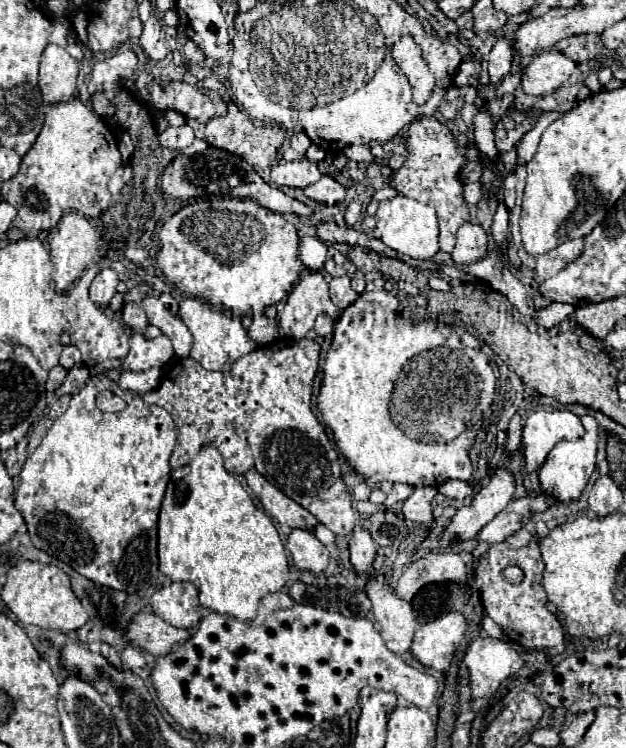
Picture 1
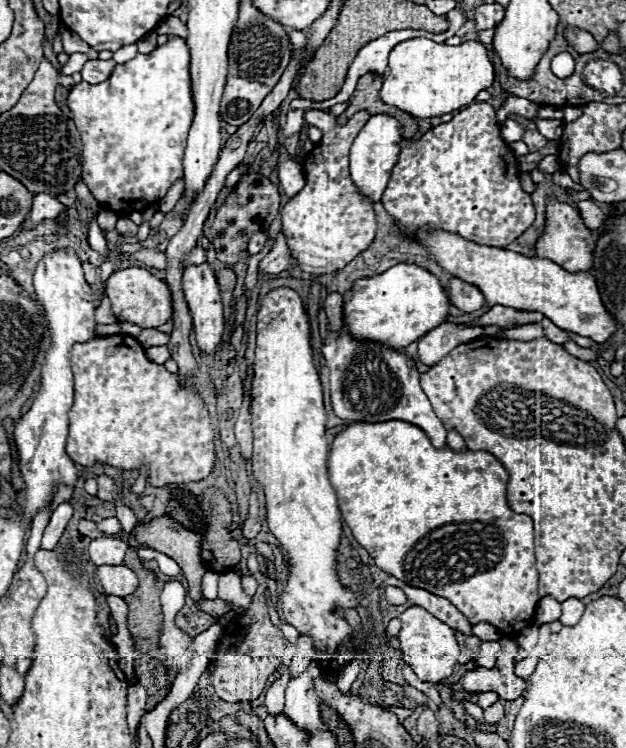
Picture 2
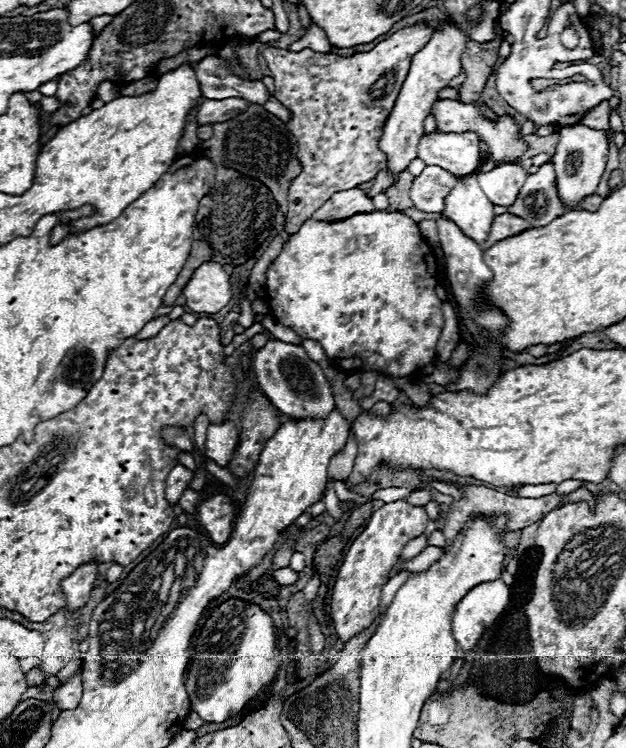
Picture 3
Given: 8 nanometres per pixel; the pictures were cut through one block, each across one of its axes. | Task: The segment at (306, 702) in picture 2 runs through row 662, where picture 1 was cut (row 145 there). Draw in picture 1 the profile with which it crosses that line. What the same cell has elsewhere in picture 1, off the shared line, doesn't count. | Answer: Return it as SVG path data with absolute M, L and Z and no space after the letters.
M310 144L304 158L302 160L294 160L294 162L278 162L276 166L272 166L272 182L276 186L290 186L290 188L304 188L312 182L316 182L320 178L320 170L318 170L318 162L324 158L324 152Z

